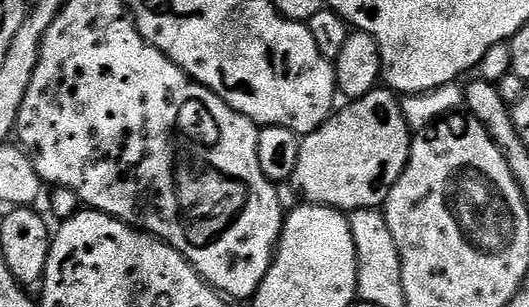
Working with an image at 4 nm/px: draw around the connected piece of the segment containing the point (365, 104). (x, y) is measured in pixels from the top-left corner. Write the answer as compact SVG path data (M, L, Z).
M388 89L372 91L362 99L354 99L344 105L346 107L341 112L330 114L322 127L300 140L299 161L291 183L297 186L298 193L305 198L302 200L309 205L331 207L342 213L377 209L384 204L407 165L414 132L403 117L401 99Z

